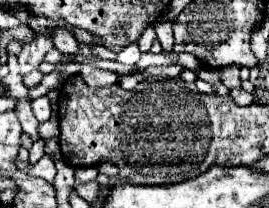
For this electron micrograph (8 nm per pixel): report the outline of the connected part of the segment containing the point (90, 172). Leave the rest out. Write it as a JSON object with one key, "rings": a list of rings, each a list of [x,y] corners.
{"rings":[[[87,166],[87,168],[75,168],[75,180],[79,182],[90,182],[96,180],[99,174],[97,166]]]}

